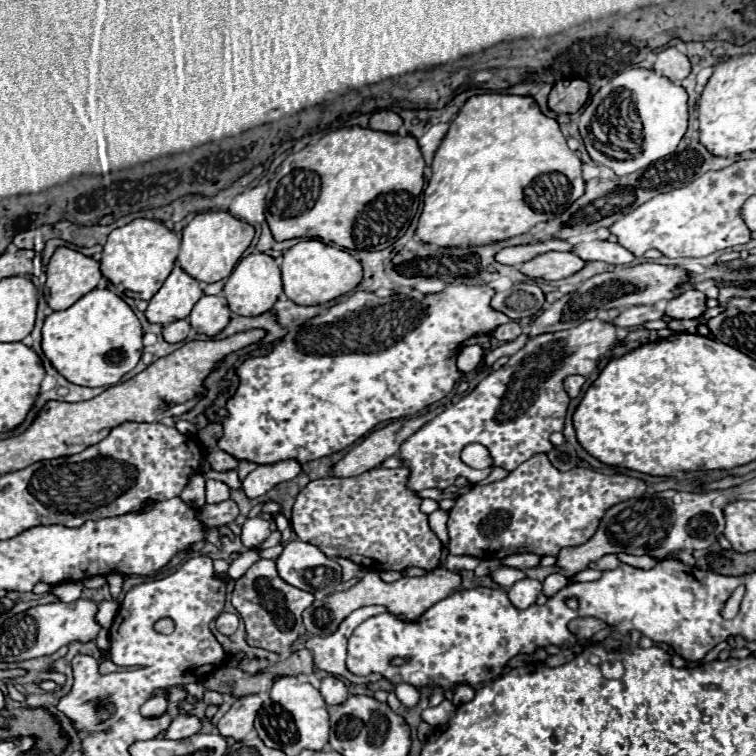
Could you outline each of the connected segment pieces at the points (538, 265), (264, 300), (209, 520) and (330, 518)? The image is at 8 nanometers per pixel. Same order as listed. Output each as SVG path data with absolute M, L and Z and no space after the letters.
M543 253L531 261L527 261L521 271L533 279L559 281L579 273L587 263L581 261L575 253Z
M251 253L243 257L223 287L223 297L227 299L229 309L241 317L259 317L271 311L281 293L283 293L281 269L277 261L265 253Z
M231 499L217 503L217 505L205 505L197 511L197 519L205 527L205 531L211 531L215 527L223 527L223 525L231 523L237 515L239 515L239 509Z
M371 469L359 477L321 477L309 481L297 495L291 525L297 537L317 545L329 559L345 557L367 571L403 571L407 567L463 571L479 565L477 557L441 553L441 541L419 509L421 497L407 487L409 469Z

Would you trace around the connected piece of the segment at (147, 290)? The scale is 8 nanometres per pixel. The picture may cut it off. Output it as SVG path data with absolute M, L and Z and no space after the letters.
M135 219L129 225L111 231L107 237L101 257L101 273L113 283L119 293L143 293L143 299L149 301L149 297L161 289L161 281L169 277L169 269L175 265L179 245L181 239L177 233L169 231L163 223L153 219Z

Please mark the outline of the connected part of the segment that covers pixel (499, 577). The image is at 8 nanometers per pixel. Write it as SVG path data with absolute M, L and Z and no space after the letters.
M501 567L499 571L491 573L491 577L493 577L493 581L495 581L495 583L499 583L501 587L511 587L515 581L521 581L521 579L525 579L527 575L525 575L525 571L521 571L521 569Z

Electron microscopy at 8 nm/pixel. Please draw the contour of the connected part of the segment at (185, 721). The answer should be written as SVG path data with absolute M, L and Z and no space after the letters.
M189 713L177 715L177 717L171 721L169 729L167 729L167 739L185 739L185 737L191 737L191 735L199 733L201 727L203 727L203 725L201 725L201 719L199 719L199 717L189 715Z

